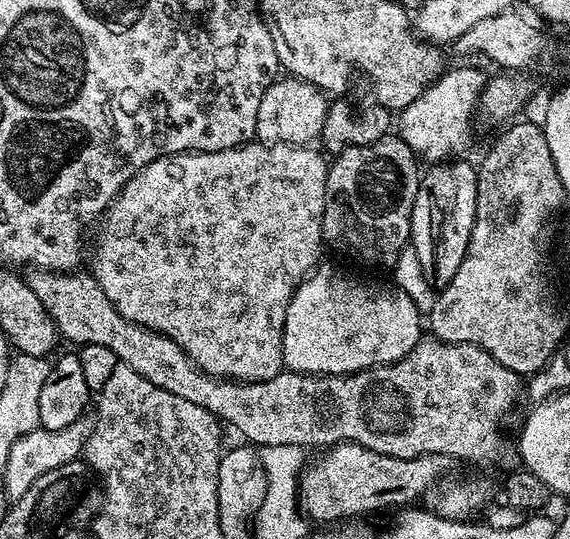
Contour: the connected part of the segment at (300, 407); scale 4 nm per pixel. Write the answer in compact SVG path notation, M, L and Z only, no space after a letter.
M32 271L26 280L31 291L38 295L56 325L56 332L61 338L73 341L76 347L98 343L101 347L110 347L117 362L128 365L142 379L186 399L206 411L210 411L225 426L233 425L245 442L256 447L265 445L324 445L331 447L341 443L360 445L382 455L391 457L421 457L427 453L436 454L437 458L457 457L460 461L473 461L476 465L493 465L496 469L512 471L518 465L518 445L503 433L504 416L522 397L521 374L510 371L486 351L476 345L459 345L449 341L421 339L410 352L393 365L376 365L373 369L363 369L342 377L317 377L307 373L281 371L274 379L265 381L229 381L218 377L209 377L168 337L153 333L128 321L106 299L106 291L98 287L96 278L91 275L79 277L79 272L58 273L55 271Z

